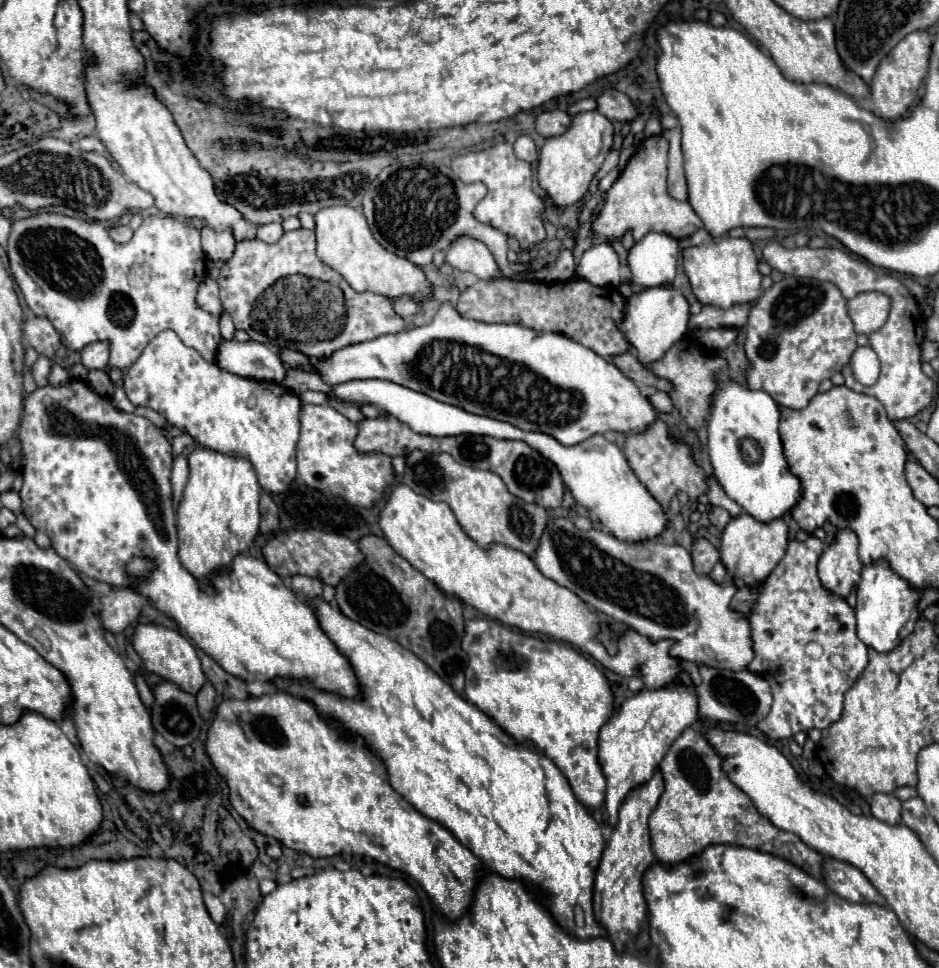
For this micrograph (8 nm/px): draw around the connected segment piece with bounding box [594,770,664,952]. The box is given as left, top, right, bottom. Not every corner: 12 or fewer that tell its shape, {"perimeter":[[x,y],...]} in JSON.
{"perimeter":[[662,774],[624,798],[594,880],[594,914],[616,950],[646,918],[656,864],[648,818]]}

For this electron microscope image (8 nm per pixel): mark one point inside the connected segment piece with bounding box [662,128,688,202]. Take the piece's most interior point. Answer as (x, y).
(676, 182)

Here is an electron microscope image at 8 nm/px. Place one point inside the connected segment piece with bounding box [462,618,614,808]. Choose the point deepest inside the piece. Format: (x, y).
(546, 695)

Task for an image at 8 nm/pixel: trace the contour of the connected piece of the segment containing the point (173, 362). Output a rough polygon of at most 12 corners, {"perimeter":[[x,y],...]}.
{"perimeter":[[172,330],[126,372],[202,446],[248,458],[262,490],[296,476],[296,394],[208,364]]}

